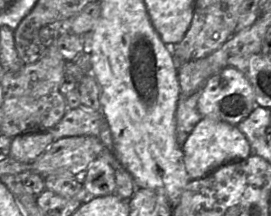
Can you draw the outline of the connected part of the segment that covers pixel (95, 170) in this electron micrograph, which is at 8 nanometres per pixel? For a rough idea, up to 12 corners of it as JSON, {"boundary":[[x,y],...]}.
{"boundary":[[97,157],[83,174],[88,197],[115,194],[115,170]]}

